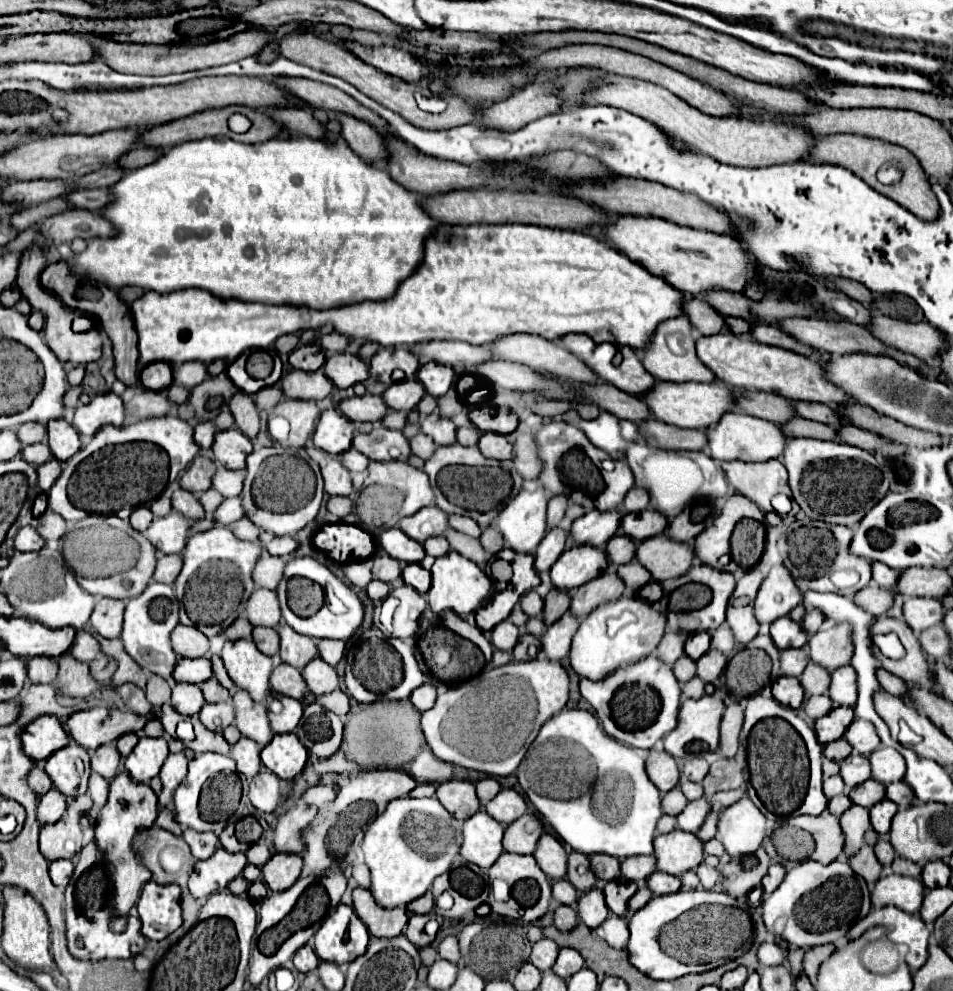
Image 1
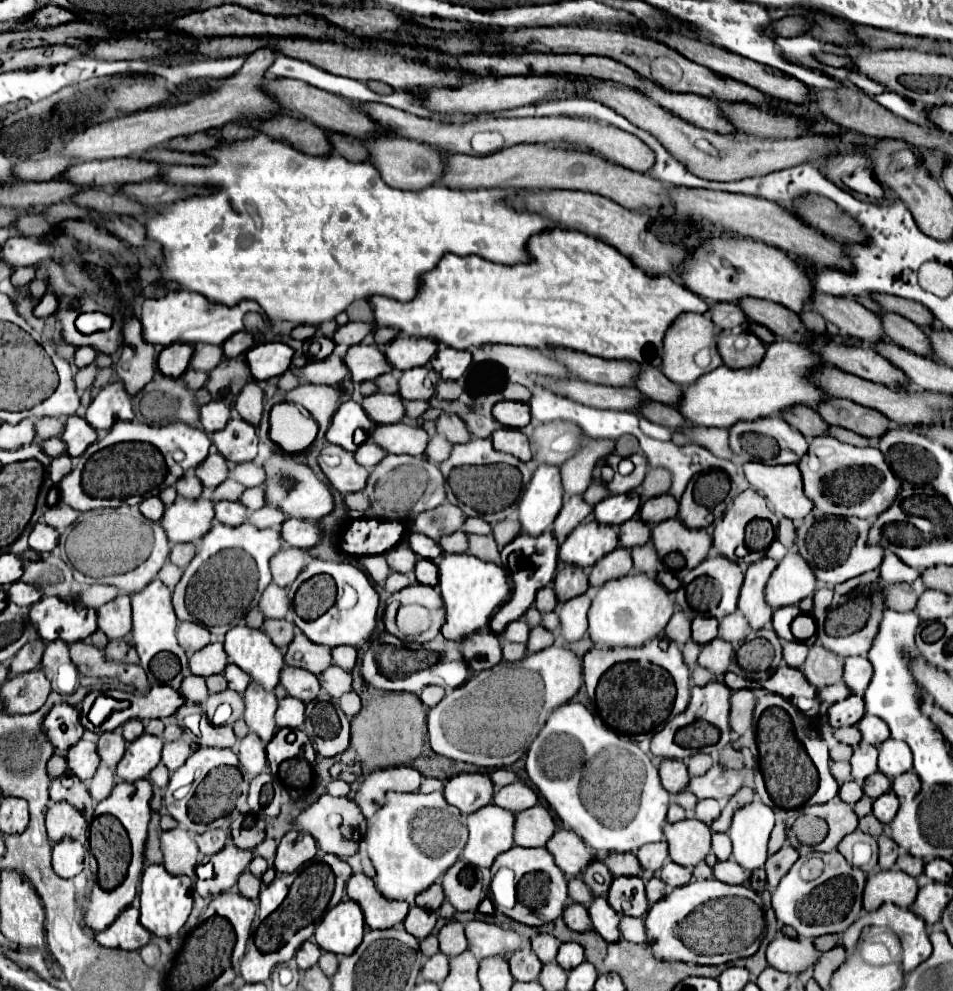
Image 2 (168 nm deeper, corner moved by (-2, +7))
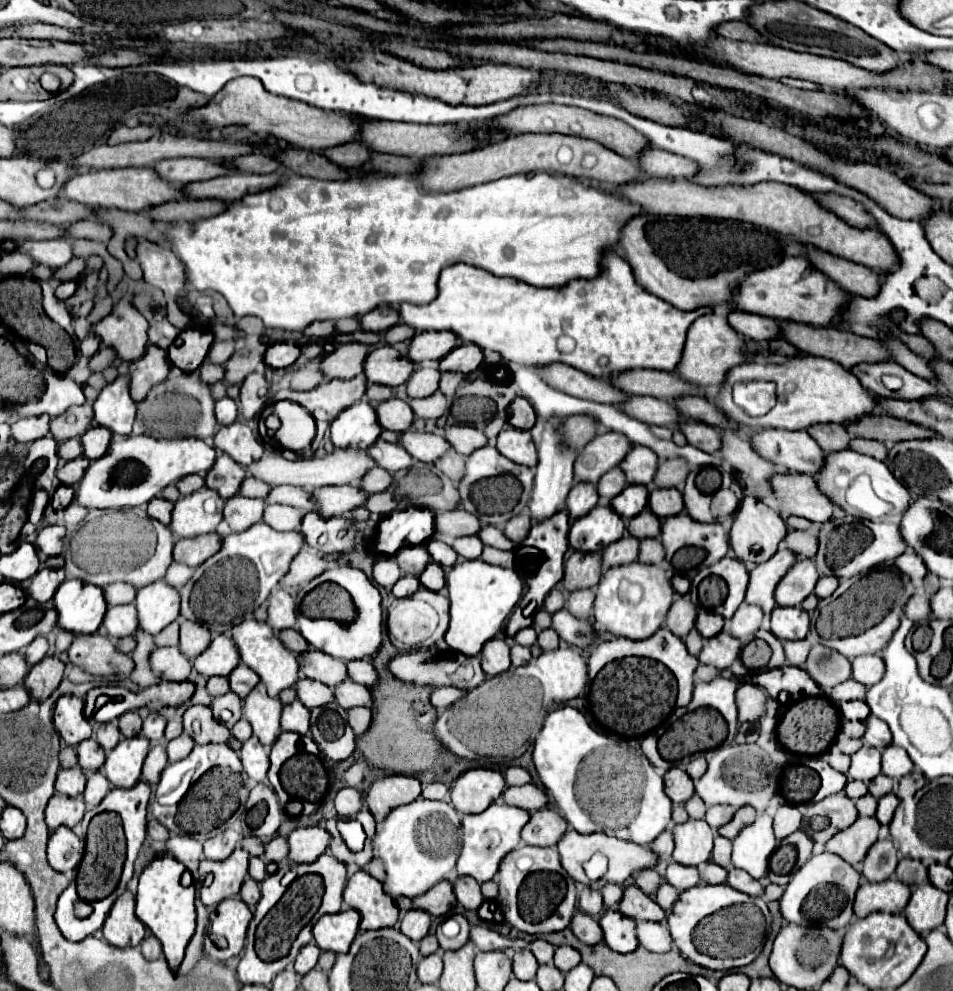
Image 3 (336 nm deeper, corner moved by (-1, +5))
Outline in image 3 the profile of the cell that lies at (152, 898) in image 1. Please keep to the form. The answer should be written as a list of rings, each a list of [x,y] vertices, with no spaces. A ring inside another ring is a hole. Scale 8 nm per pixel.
[[[160,853],[142,871],[138,893],[136,893],[136,915],[160,939],[172,971],[180,967],[184,949],[196,929],[196,911],[194,911],[196,887],[194,883],[190,887],[184,887],[180,883],[184,871],[186,867],[182,867],[182,863],[178,863],[170,853]]]

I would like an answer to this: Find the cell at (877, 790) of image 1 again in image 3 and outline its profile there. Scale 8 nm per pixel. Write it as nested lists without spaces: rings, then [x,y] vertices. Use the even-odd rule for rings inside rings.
[[[878,775],[876,779],[870,781],[868,787],[870,787],[870,793],[872,793],[876,799],[880,799],[880,797],[884,797],[884,795],[888,795],[888,793],[892,791],[894,779],[892,779],[892,777],[886,777],[886,775]]]

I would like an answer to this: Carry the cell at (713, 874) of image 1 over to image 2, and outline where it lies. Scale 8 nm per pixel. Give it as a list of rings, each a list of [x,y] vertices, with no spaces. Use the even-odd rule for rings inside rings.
[[[727,859],[727,861],[719,861],[715,867],[713,867],[713,877],[717,881],[723,881],[723,883],[729,883],[729,885],[743,885],[747,883],[747,875],[743,871],[743,867],[733,861],[733,859]]]

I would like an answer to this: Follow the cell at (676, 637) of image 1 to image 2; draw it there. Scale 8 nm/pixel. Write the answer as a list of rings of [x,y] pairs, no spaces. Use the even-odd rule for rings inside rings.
[[[677,609],[677,611],[673,613],[673,617],[671,617],[671,621],[667,623],[665,637],[667,637],[669,641],[677,643],[679,647],[683,647],[685,641],[691,639],[691,617],[689,617],[685,611]]]

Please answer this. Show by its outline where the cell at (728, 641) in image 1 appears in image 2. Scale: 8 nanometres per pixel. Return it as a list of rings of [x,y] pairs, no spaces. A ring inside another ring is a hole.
[[[739,611],[721,619],[719,637],[723,637],[725,641],[731,641],[733,645],[739,645],[747,639],[747,635],[749,635],[749,625],[747,625],[747,619]]]

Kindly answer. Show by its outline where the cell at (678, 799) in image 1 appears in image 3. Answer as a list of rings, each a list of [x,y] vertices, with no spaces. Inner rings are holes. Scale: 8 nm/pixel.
[[[694,795],[694,797],[686,803],[686,811],[688,811],[688,815],[690,815],[692,819],[704,819],[706,805],[704,805],[704,801],[702,801],[698,795]]]

